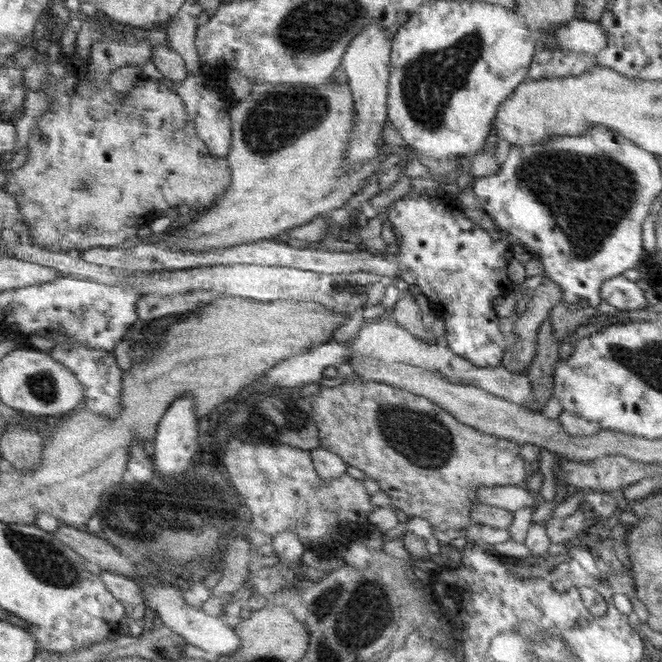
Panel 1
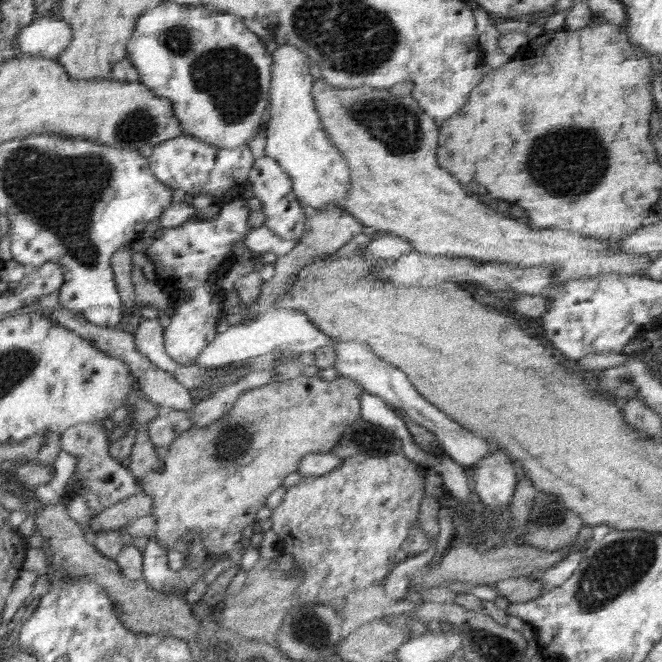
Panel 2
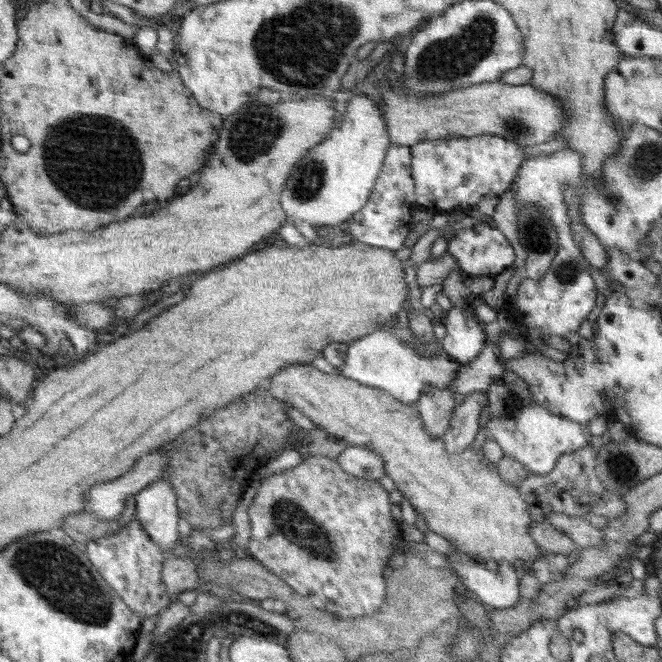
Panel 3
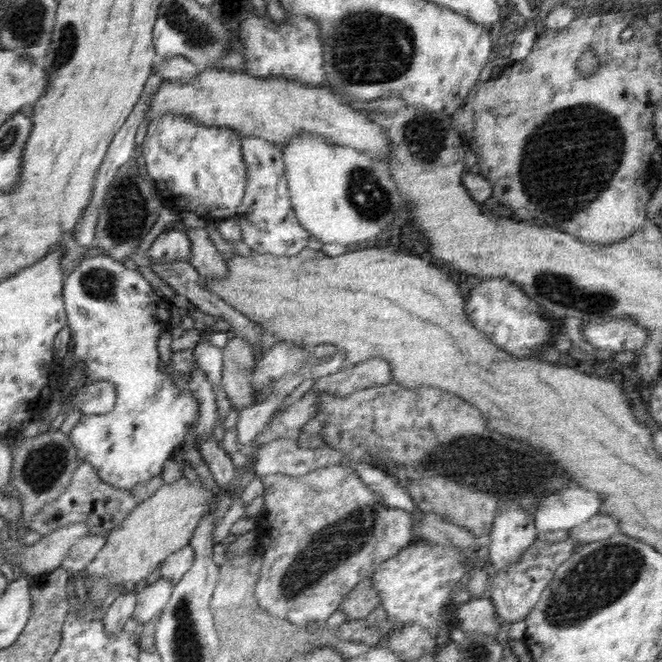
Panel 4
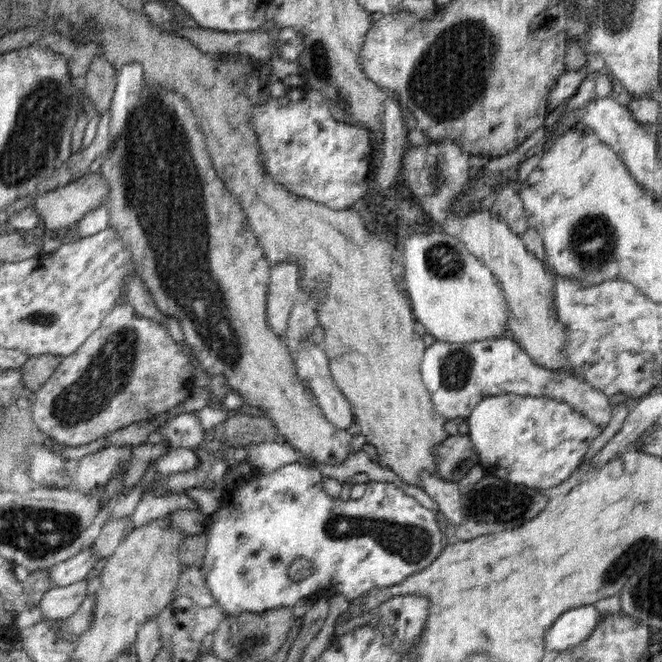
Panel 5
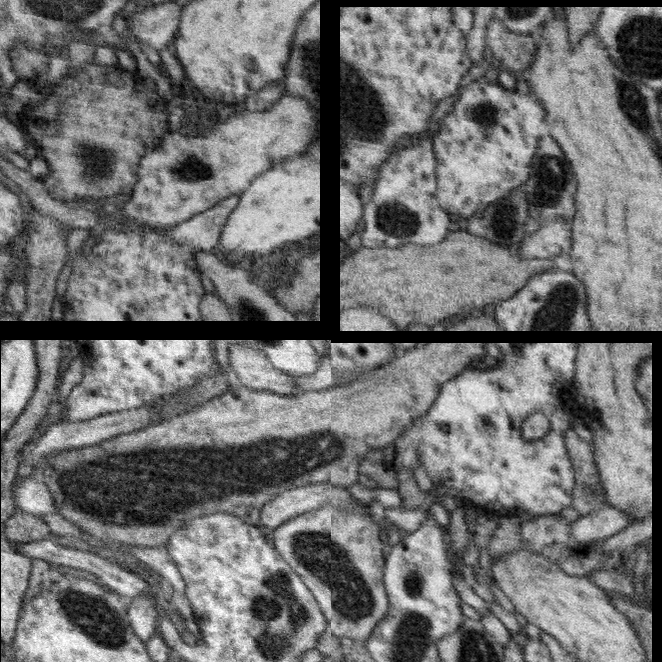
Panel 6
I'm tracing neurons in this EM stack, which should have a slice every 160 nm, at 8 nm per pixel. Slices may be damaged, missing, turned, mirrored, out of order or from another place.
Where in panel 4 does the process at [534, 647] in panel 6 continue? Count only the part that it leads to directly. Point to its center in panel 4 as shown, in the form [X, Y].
[114, 620]

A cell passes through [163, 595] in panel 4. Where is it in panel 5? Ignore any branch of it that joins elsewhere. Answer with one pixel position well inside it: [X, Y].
[74, 570]

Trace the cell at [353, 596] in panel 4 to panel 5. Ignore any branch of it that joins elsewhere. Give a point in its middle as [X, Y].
[35, 371]

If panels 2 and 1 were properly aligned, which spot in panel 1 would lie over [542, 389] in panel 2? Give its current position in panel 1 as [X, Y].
[115, 391]

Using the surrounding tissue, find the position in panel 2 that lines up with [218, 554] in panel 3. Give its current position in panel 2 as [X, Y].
[443, 554]

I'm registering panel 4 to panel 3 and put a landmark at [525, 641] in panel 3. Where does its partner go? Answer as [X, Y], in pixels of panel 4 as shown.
[134, 640]

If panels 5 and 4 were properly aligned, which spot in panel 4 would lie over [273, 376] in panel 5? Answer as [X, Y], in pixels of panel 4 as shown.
[294, 395]

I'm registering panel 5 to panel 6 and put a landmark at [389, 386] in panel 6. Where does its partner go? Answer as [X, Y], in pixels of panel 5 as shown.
[301, 405]

